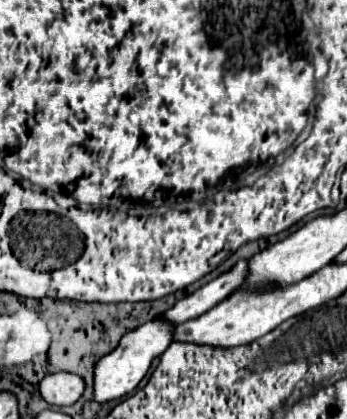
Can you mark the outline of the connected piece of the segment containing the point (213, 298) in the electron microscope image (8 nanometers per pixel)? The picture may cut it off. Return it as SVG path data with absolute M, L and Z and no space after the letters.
M238 260L234 268L220 274L206 286L198 288L194 294L178 300L176 306L170 308L168 312L164 312L162 316L174 324L182 324L186 320L198 318L200 314L214 308L220 300L228 298L234 290L238 290L244 284L244 280L248 278L248 272L250 272L248 260Z

